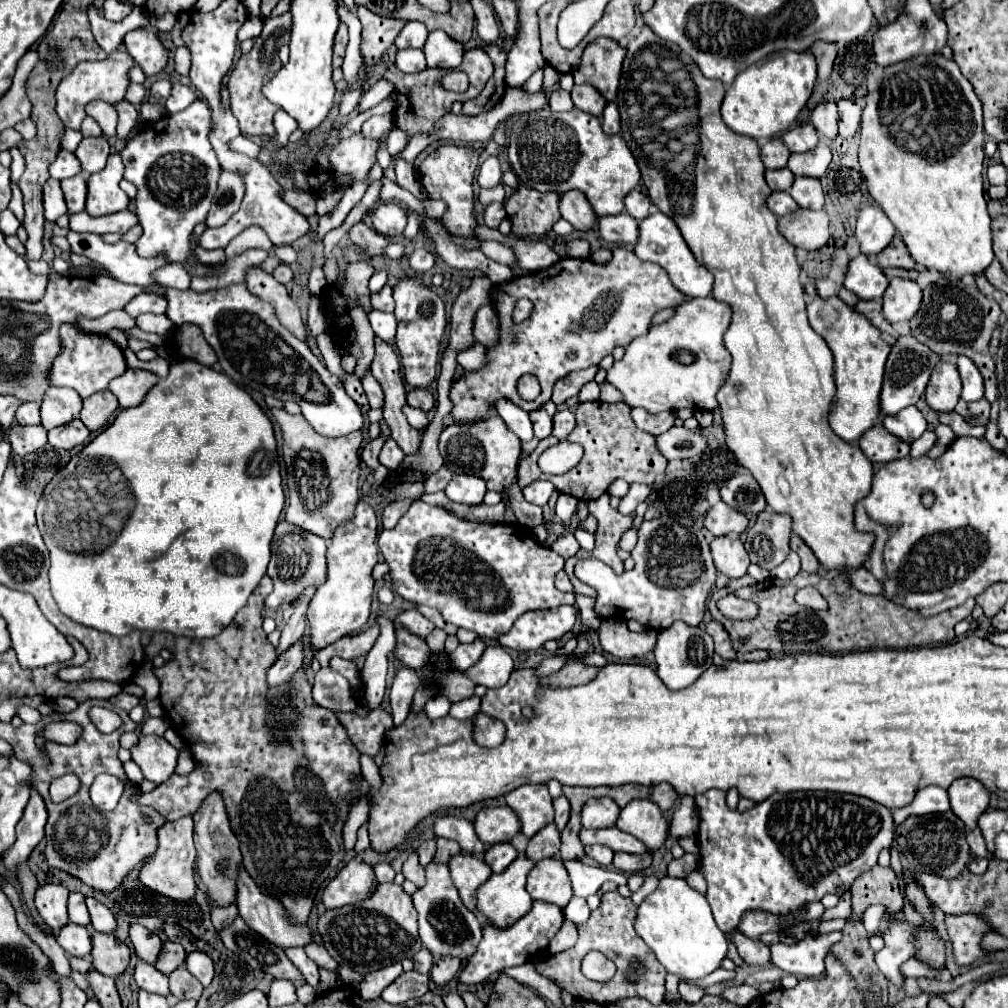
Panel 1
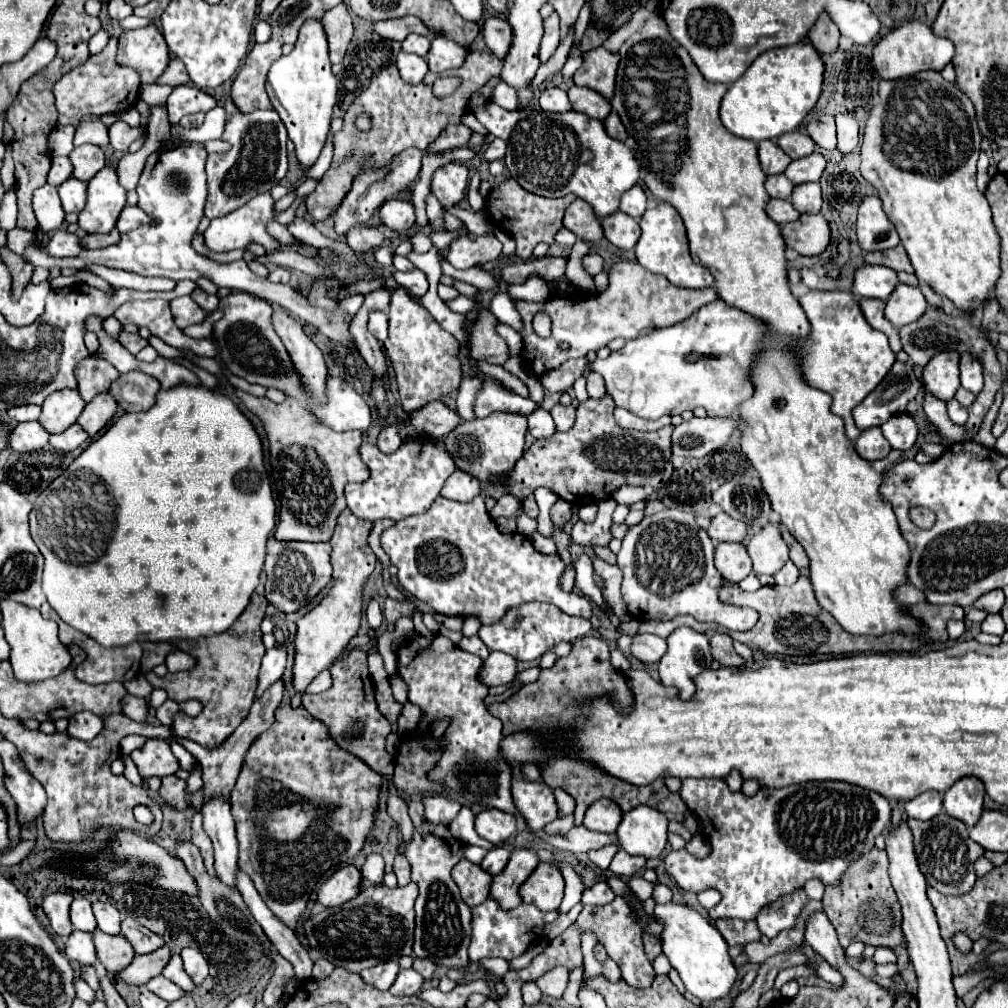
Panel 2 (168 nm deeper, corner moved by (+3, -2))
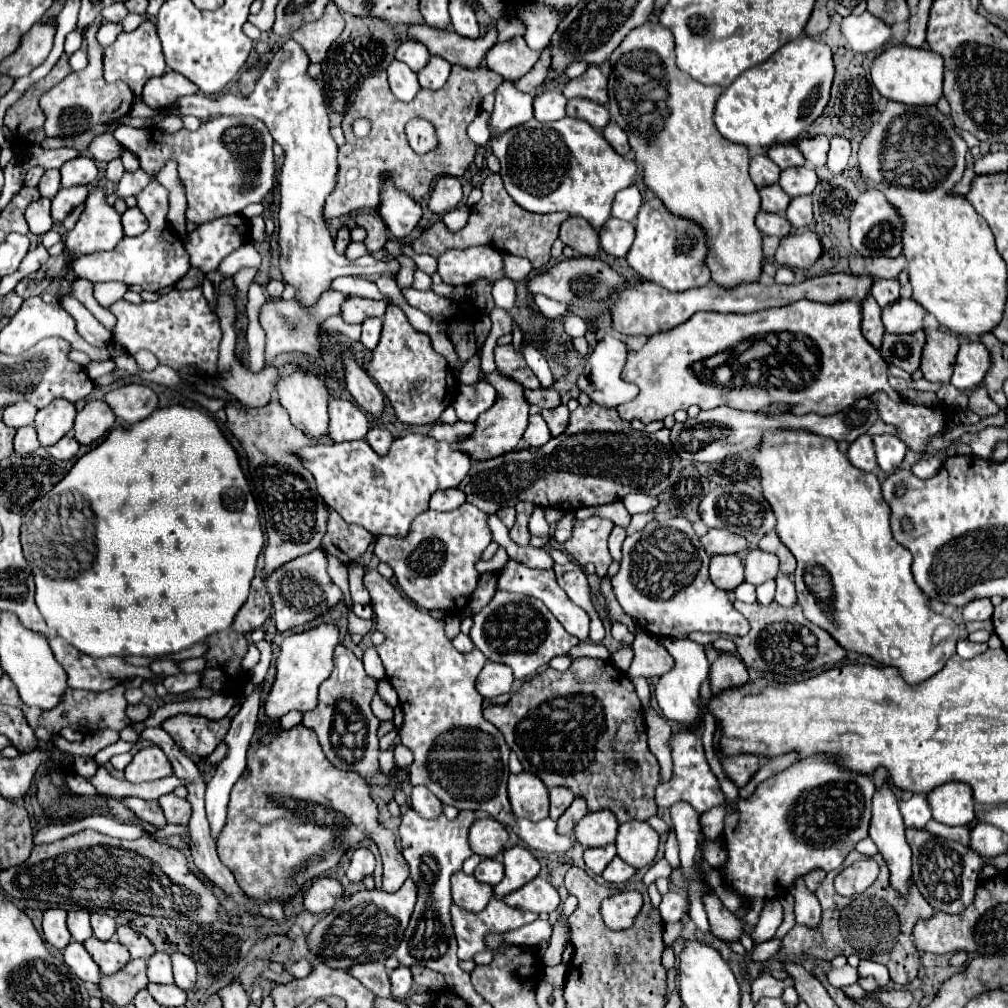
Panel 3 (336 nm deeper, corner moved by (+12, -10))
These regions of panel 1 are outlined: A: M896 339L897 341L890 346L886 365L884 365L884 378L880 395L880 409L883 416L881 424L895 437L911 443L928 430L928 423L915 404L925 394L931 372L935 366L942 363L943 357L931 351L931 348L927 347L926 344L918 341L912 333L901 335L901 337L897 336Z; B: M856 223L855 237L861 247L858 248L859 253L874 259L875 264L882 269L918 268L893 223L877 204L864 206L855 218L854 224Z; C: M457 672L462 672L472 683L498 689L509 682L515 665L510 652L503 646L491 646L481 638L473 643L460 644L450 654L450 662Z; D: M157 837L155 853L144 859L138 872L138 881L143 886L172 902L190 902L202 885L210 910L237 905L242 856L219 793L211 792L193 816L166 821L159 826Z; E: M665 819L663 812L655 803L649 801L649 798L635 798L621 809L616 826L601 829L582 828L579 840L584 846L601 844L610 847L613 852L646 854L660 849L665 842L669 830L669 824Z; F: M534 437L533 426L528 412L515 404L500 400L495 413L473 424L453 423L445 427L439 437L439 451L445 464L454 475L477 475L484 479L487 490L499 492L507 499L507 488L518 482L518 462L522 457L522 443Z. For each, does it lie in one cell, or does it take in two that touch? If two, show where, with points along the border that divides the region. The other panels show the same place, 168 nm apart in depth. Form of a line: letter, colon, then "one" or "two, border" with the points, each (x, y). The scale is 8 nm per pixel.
A: two, border (914, 405), (911, 404), (883, 417)
B: two, border (897, 234), (892, 237), (874, 259)
C: two, border (487, 644), (478, 660), (463, 673)
D: two, border (192, 816), (193, 844), (199, 884)
E: two, border (616, 826), (641, 840), (650, 851)
F: two, border (495, 413), (505, 423), (506, 428), (522, 442)

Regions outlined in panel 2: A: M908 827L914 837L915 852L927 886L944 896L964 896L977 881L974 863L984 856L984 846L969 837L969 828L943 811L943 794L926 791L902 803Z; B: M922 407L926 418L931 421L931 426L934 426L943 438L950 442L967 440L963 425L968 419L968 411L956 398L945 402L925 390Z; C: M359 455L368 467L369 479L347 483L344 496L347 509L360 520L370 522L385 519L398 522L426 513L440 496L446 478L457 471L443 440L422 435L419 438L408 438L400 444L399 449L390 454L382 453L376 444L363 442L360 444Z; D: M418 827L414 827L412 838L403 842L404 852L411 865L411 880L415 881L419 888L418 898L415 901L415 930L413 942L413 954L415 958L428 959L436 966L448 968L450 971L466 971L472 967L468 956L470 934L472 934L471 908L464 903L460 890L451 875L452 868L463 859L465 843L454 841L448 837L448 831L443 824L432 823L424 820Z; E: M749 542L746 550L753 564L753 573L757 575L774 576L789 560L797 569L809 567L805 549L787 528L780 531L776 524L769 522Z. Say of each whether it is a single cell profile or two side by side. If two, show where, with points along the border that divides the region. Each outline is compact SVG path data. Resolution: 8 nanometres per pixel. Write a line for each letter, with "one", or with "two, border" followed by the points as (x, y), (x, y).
A: two, border (942, 811), (927, 820), (912, 817), (906, 818)
B: two, border (947, 402), (946, 411), (949, 418), (955, 424), (962, 425)
C: one
D: one
E: two, border (781, 531), (780, 536), (788, 547), (789, 559)

